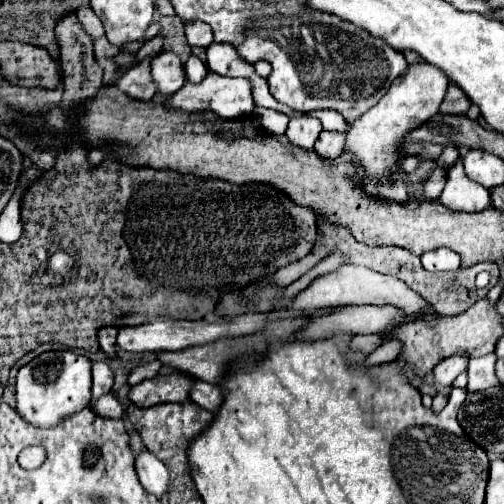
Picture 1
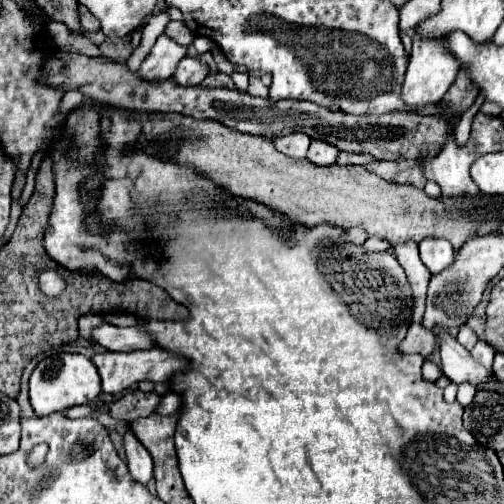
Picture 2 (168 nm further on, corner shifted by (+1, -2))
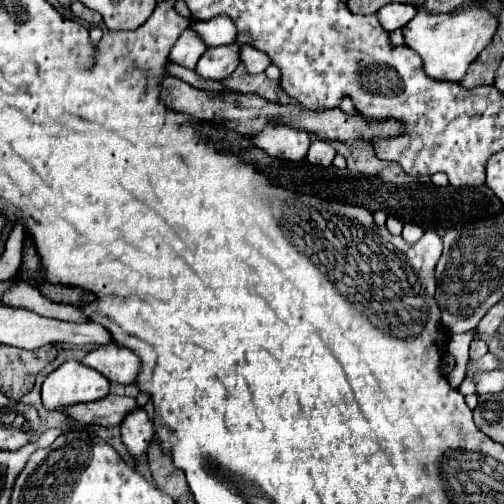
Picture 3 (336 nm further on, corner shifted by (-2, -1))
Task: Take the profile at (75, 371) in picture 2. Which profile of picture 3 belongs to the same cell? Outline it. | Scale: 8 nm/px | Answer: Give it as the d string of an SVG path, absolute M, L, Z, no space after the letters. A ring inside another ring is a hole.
M67 361L45 379L41 395L45 409L89 403L109 395L109 381L79 361Z

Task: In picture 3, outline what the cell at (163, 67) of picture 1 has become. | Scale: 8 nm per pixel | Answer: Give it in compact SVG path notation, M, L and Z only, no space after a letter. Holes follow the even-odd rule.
M237 43L209 47L197 63L197 73L201 73L201 77L205 79L221 81L229 77L235 71L235 67L239 65L239 53L241 53L241 47Z

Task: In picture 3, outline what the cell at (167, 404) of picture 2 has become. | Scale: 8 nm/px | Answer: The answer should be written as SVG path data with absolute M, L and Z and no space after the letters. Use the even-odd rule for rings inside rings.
M135 409L133 413L127 413L119 427L121 427L121 437L123 437L125 447L135 457L145 453L147 445L155 437L153 425L151 425L151 421L143 409Z

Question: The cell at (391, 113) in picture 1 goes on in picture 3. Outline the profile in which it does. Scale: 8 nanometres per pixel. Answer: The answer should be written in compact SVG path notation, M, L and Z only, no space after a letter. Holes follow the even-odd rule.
M469 7L449 15L417 13L403 27L403 37L405 37L405 45L421 55L423 69L429 77L445 79L445 81L461 81L465 77L469 63L489 45L495 29L497 29L497 21L495 17L489 15L489 11L481 7Z

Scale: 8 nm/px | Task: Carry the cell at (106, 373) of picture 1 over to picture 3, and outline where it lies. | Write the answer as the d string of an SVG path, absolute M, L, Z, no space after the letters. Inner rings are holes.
M113 343L97 347L89 351L83 359L83 365L99 371L103 377L115 383L135 383L135 377L139 373L139 359L135 353L131 353L125 347L117 347Z

